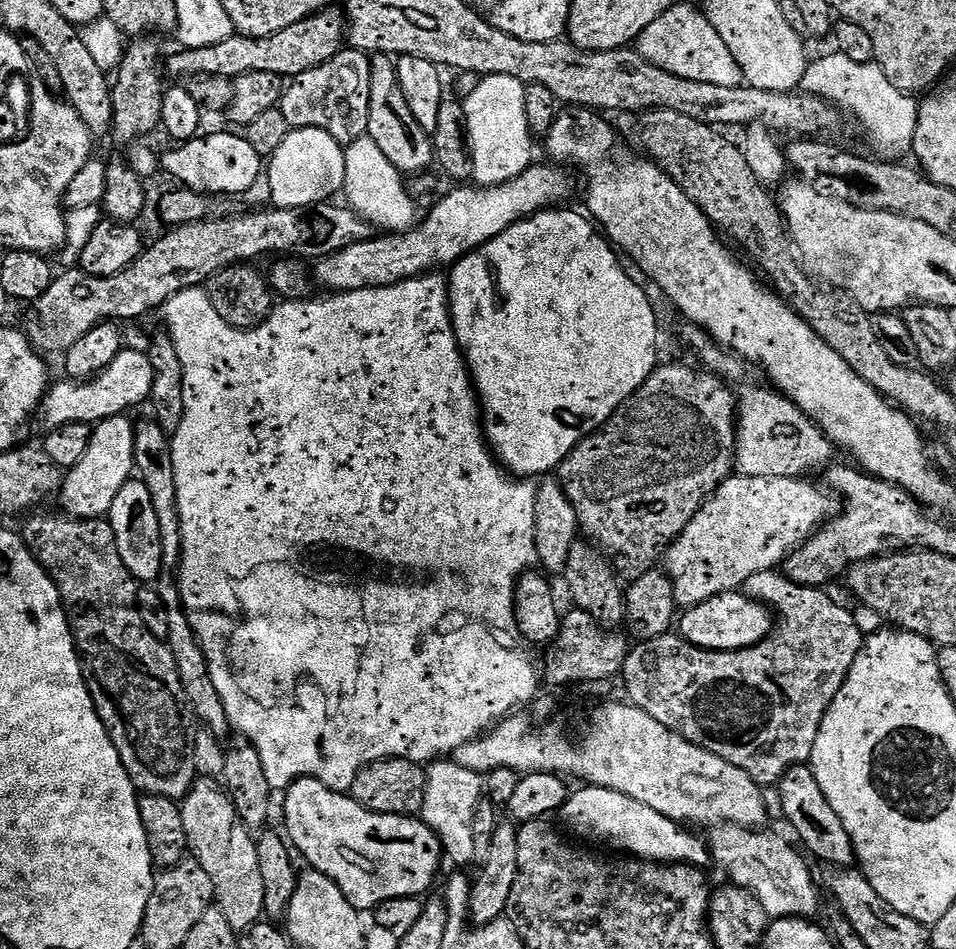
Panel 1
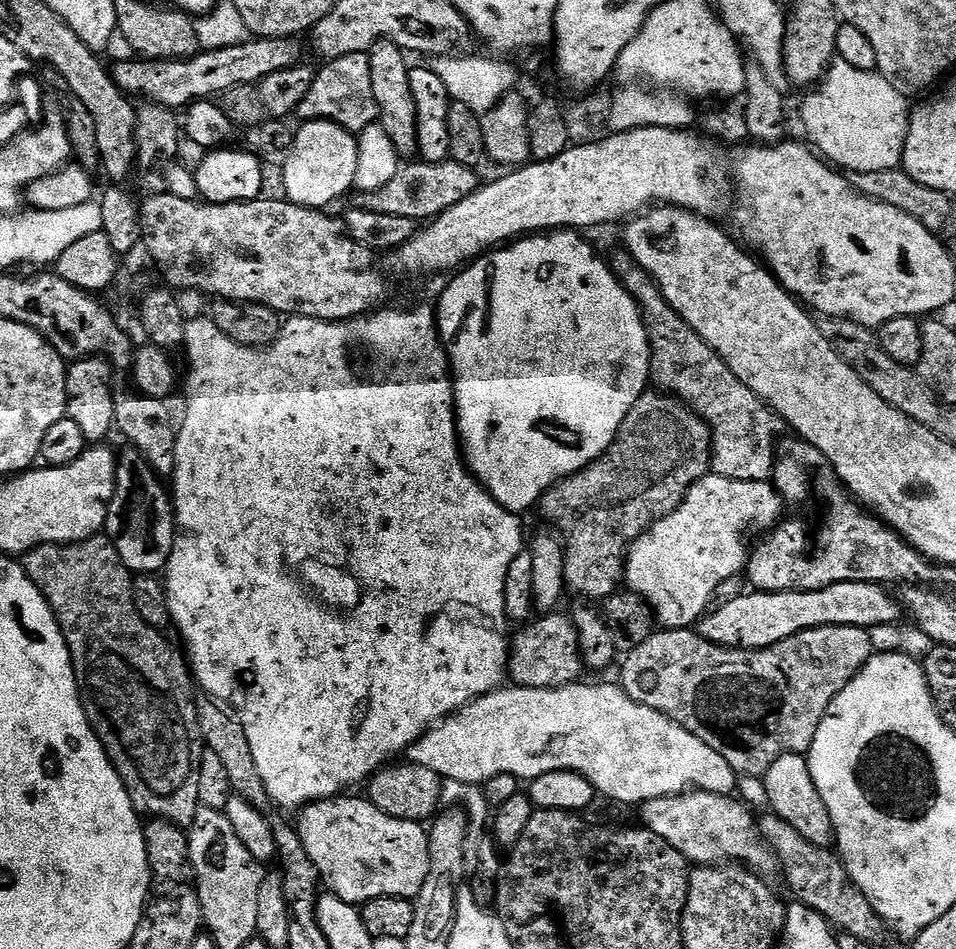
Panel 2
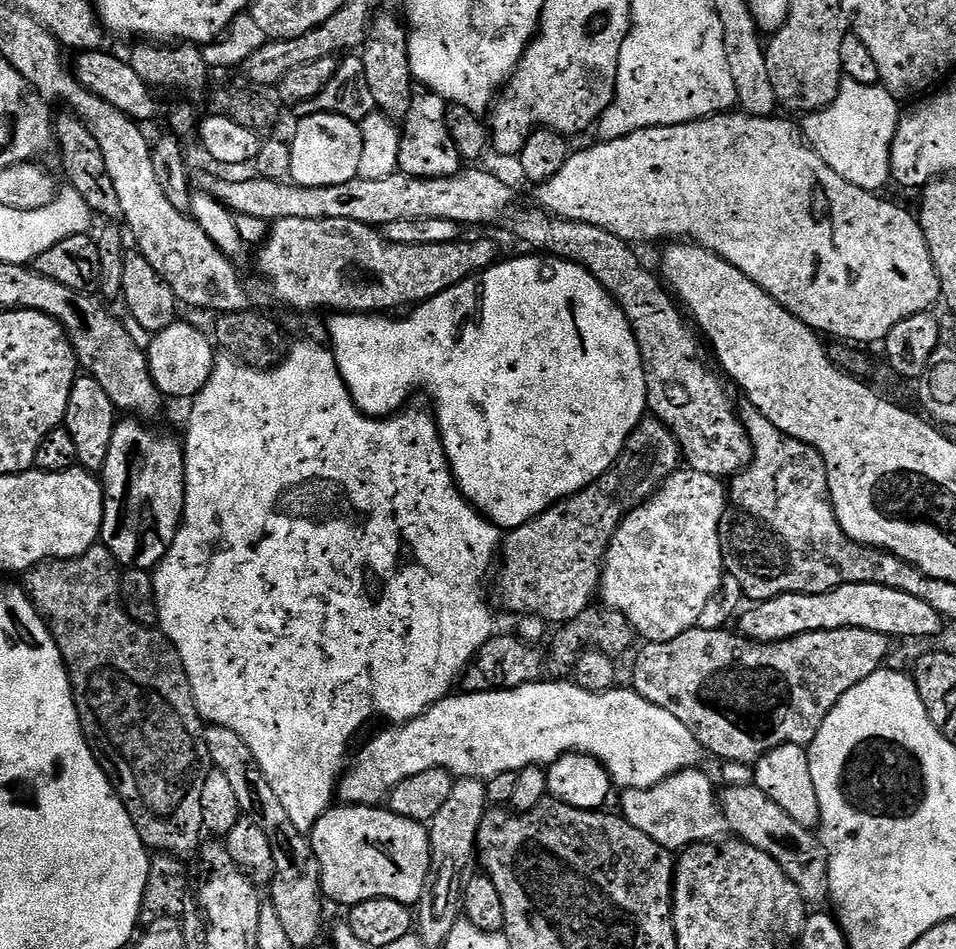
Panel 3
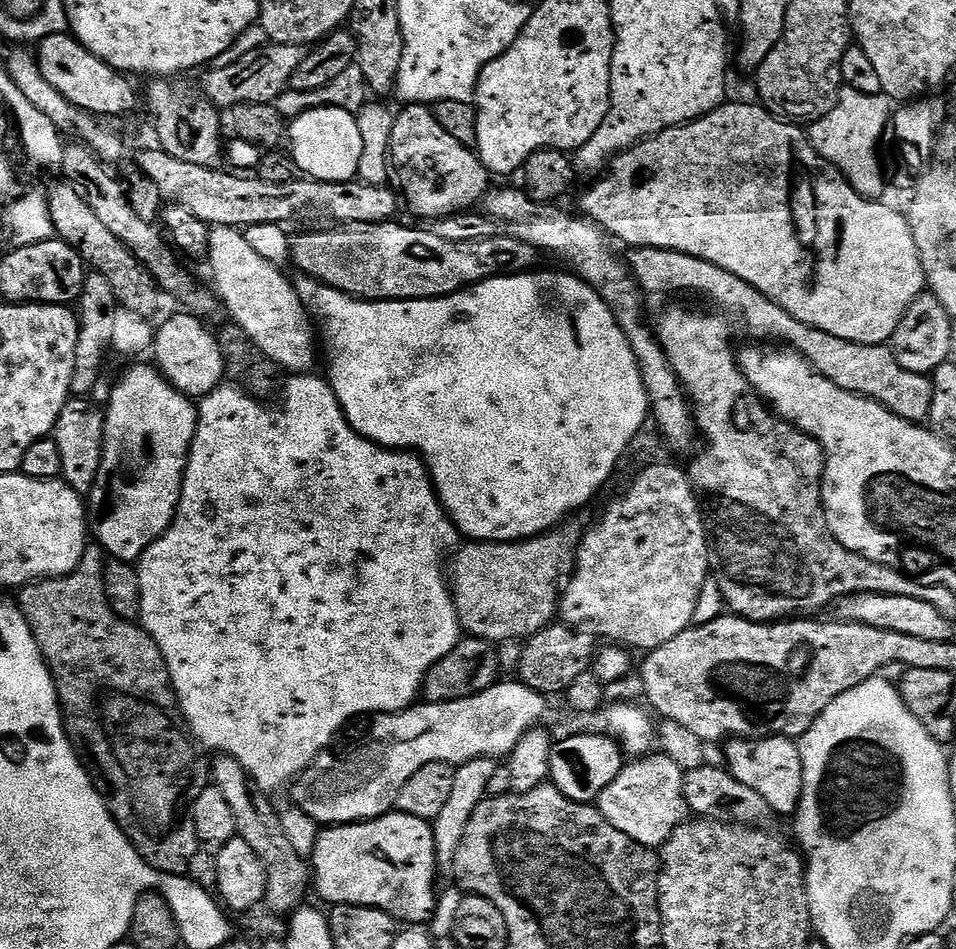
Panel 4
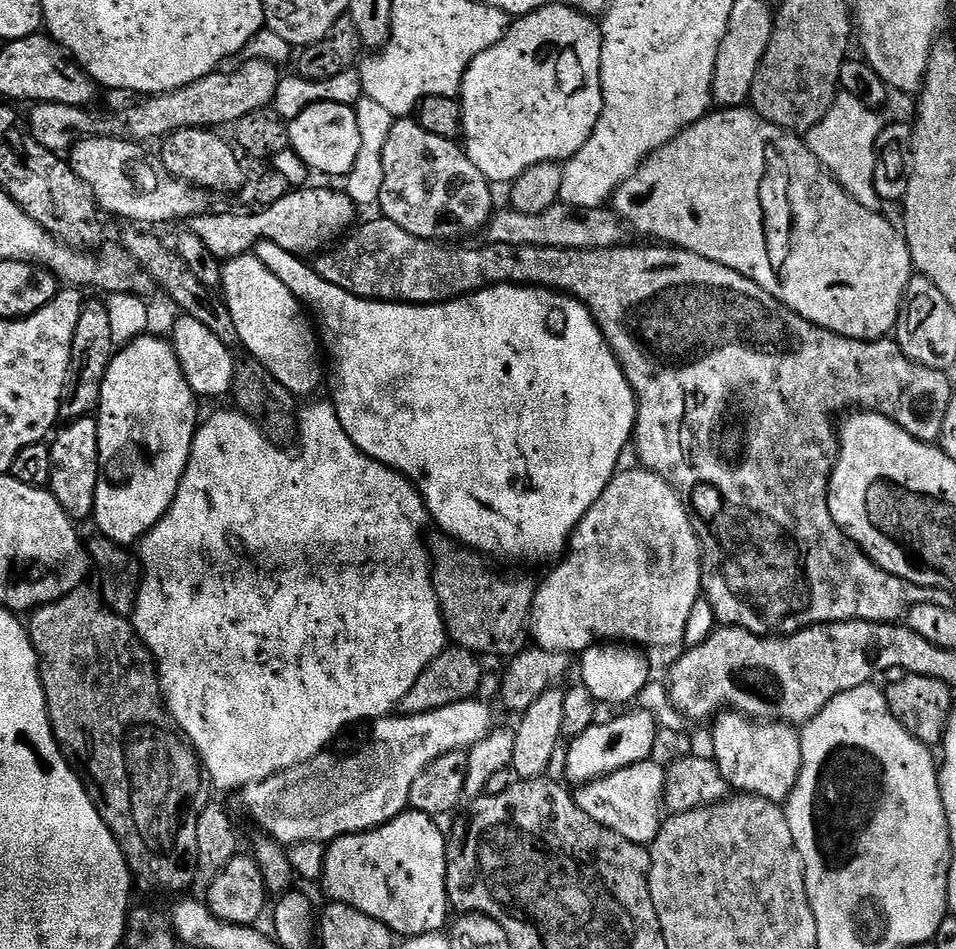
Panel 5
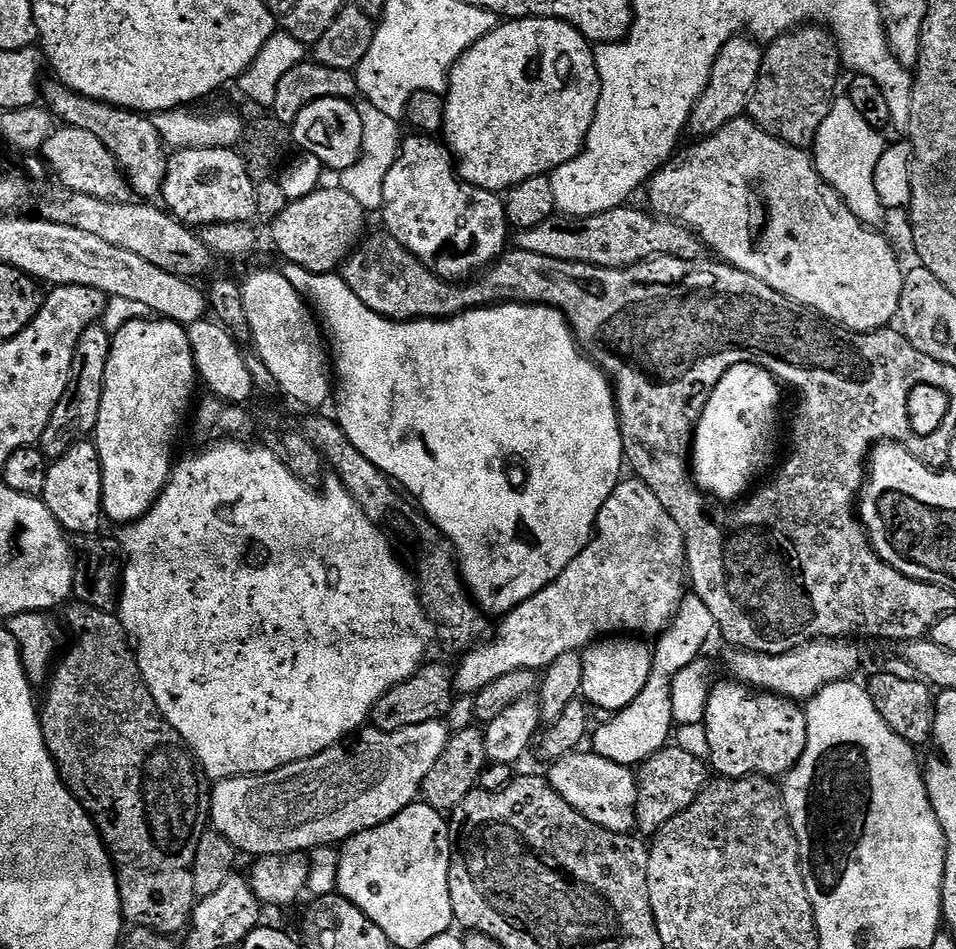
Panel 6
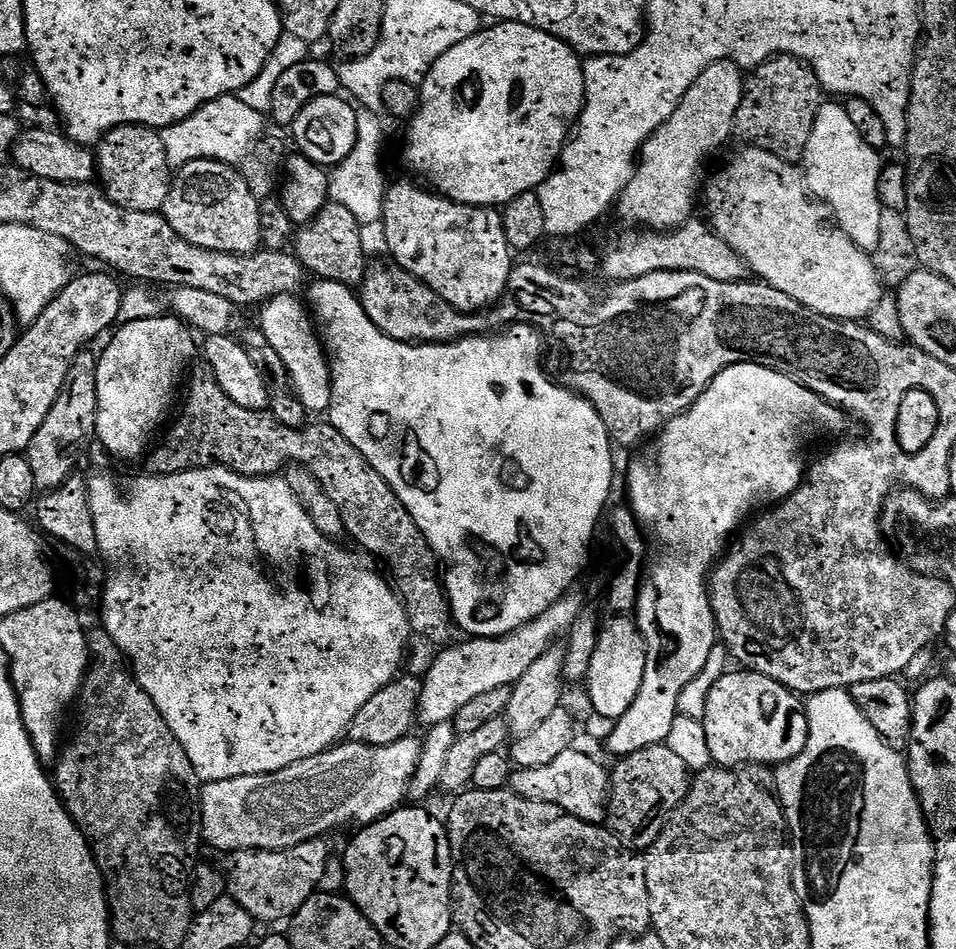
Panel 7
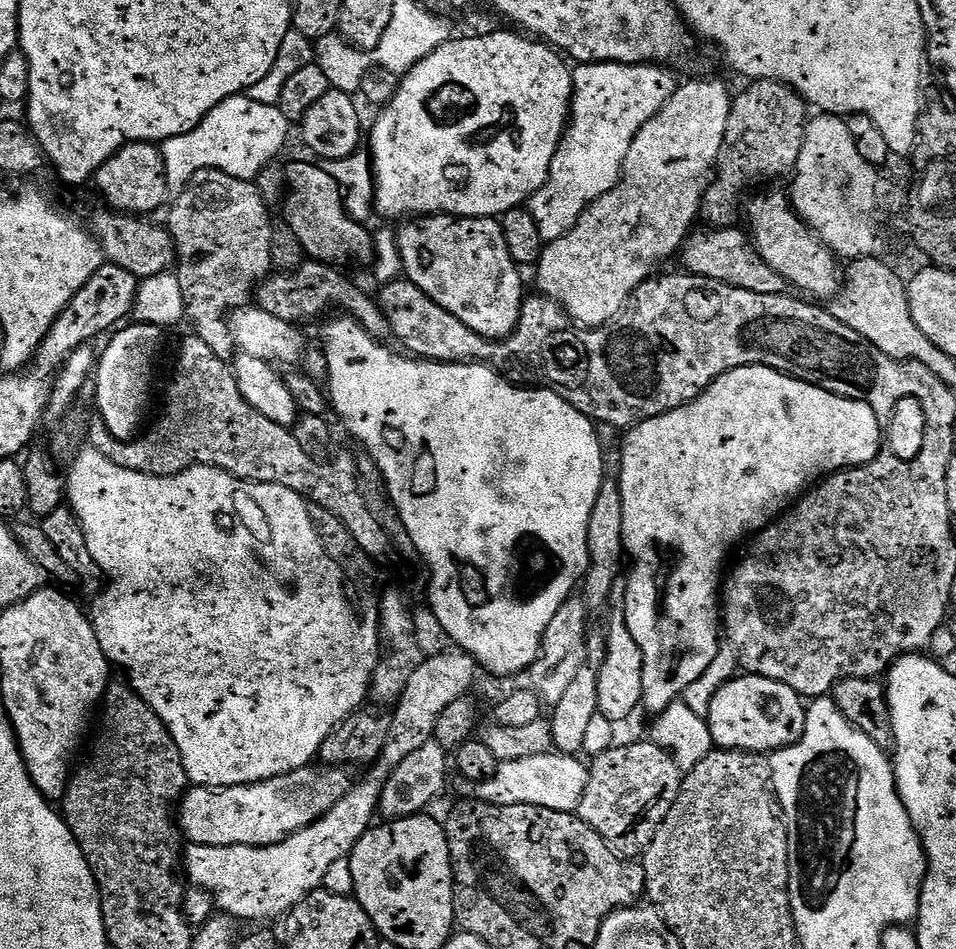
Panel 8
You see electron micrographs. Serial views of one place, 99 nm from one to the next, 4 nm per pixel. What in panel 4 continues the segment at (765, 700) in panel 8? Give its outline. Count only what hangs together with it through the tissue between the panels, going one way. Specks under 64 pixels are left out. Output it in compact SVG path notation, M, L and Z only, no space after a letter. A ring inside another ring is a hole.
M767 736L761 740L732 738L724 748L726 767L742 786L750 786L750 790L762 794L777 817L795 817L796 807L800 805L804 789L804 771L800 746L795 739L787 736Z

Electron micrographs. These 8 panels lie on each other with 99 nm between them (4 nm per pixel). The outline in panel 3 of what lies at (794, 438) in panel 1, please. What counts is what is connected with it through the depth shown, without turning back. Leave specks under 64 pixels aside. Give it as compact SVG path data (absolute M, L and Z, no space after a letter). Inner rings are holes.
M543 210L535 211L513 214L513 234L537 253L557 256L585 268L616 300L638 342L646 378L648 412L672 431L672 437L680 445L683 463L693 472L717 478L731 478L743 472L752 461L748 431L740 420L737 405L732 405L724 389L725 381L700 361L696 340L684 325L685 317L661 277L653 269L652 273L644 268L632 249L635 247L610 234L610 230L586 222L563 220Z

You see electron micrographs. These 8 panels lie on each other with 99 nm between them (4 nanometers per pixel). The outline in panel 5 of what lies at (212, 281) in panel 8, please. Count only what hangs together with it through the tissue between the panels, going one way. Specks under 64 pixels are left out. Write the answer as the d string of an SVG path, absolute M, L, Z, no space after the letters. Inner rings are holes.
M179 128L163 137L158 159L177 180L186 180L213 193L236 192L244 184L244 168L236 157L237 149L231 143L228 145L220 134L210 128Z

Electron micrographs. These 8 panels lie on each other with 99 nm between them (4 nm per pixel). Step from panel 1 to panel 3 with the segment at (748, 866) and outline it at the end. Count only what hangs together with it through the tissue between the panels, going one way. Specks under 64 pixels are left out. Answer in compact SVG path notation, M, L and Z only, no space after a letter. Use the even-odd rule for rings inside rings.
M699 767L684 768L672 776L667 776L662 782L658 782L649 788L629 788L623 793L620 800L619 811L624 819L630 822L642 834L648 834L654 838L663 848L669 850L683 850L691 844L706 844L716 842L725 835L726 825L724 816L720 812L717 789L712 789L712 780L706 773L700 772Z

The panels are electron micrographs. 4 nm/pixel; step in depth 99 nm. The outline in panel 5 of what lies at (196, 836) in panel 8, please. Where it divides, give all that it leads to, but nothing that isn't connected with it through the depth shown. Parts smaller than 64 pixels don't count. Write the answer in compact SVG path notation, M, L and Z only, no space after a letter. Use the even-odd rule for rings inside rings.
M479 699L463 700L454 706L446 706L442 710L434 710L426 714L418 714L417 716L402 716L399 714L389 714L373 723L372 741L365 748L360 748L357 752L352 752L349 756L335 756L332 750L325 750L319 756L315 756L313 760L302 762L293 768L282 770L278 774L274 774L270 778L266 778L257 784L249 784L243 789L244 808L252 815L252 820L257 824L259 831L263 835L271 836L280 844L291 846L293 844L314 844L317 842L331 842L340 836L353 836L356 832L369 832L372 828L380 828L383 824L389 824L395 816L399 816L401 812L408 808L408 799L410 798L410 786L414 786L414 778L418 778L418 774L422 774L422 770L426 770L426 766L430 766L430 762L434 762L438 758L442 758L442 754L450 754L467 750L472 745L478 743L482 738L486 738L486 734L492 731L494 721L492 721L492 712L484 704L479 704Z

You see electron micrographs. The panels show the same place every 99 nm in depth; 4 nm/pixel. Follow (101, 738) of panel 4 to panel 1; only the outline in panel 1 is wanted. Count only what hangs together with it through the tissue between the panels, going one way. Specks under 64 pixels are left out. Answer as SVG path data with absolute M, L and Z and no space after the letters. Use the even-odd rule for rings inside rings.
M67 514L60 516L36 516L22 528L24 543L34 558L48 571L58 586L68 615L68 625L76 640L76 651L82 657L84 679L92 695L100 720L106 726L134 786L149 796L161 796L180 802L187 796L198 779L194 762L194 746L198 721L188 701L174 654L167 643L160 640L142 622L142 614L136 602L138 581L126 570L122 554L118 554L118 542L107 519L77 520Z

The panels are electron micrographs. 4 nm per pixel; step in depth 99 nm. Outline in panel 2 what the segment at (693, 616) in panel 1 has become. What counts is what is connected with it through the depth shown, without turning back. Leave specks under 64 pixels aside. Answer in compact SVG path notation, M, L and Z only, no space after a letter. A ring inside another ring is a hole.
M838 582L834 586L826 586L822 590L814 591L782 591L749 592L744 596L730 599L722 606L709 611L698 624L700 636L715 644L727 648L764 649L784 641L794 634L807 629L825 628L826 626L854 626L855 628L870 629L876 626L901 623L902 604L899 599L891 596L887 587L866 582Z

